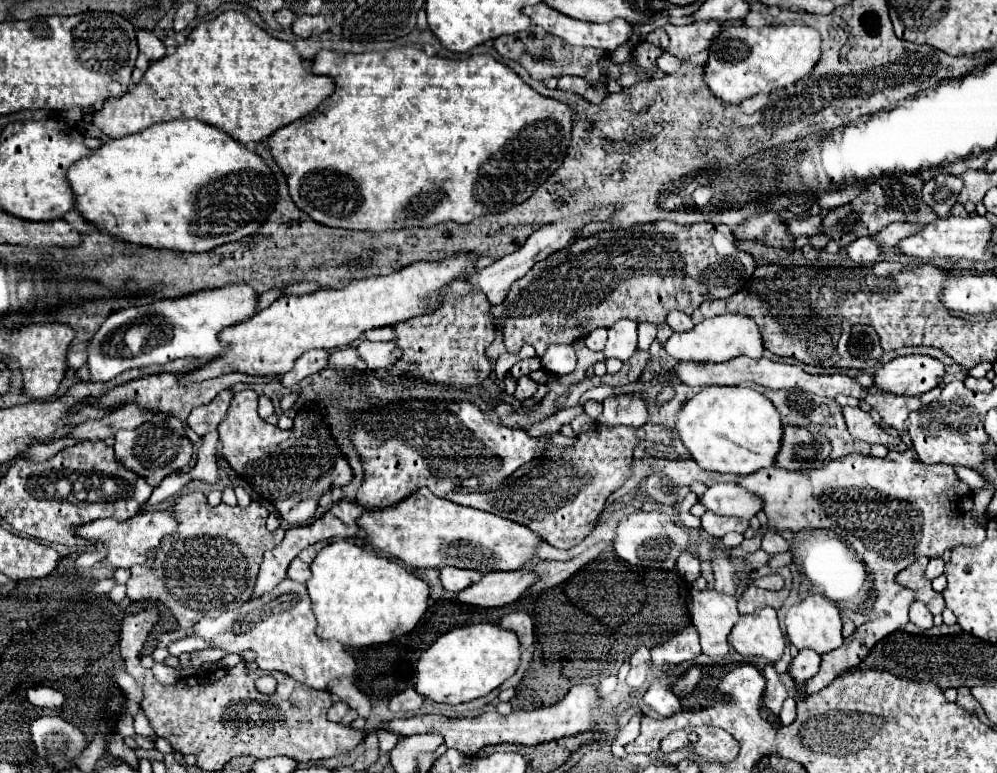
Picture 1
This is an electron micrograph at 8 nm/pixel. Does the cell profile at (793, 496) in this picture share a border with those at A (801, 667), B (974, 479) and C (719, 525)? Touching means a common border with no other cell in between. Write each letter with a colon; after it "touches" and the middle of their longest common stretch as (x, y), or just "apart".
A: touches (818, 669)
B: touches (961, 480)
C: apart

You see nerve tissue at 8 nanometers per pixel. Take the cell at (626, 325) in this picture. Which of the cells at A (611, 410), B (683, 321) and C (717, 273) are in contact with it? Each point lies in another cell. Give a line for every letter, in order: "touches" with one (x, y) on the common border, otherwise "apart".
A: apart
B: apart
C: touches (624, 318)

